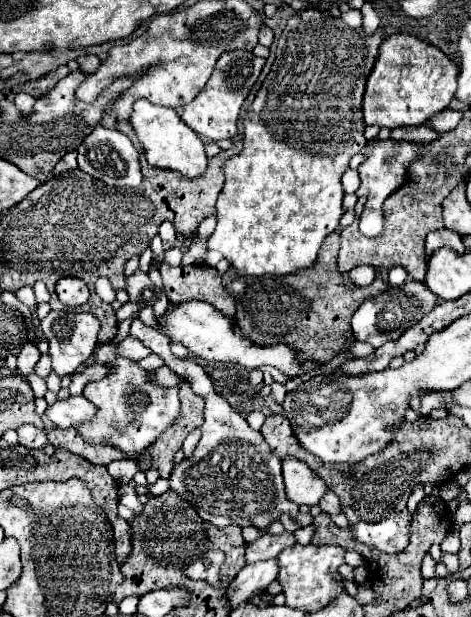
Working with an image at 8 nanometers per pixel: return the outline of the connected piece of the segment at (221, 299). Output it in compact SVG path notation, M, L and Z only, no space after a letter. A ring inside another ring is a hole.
M161 263L159 269L169 301L189 301L189 299L207 301L219 311L223 311L223 315L233 319L235 299L223 289L221 275L217 273L217 269L205 263L179 267Z

